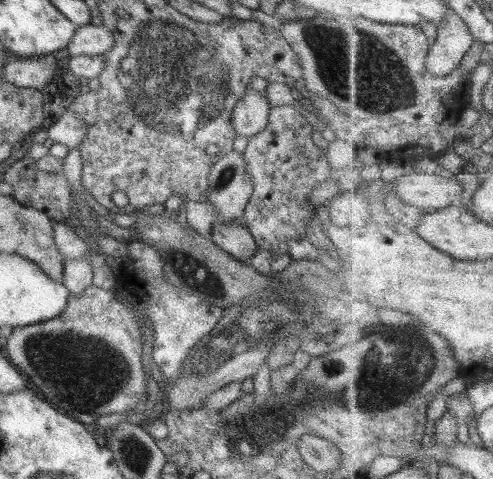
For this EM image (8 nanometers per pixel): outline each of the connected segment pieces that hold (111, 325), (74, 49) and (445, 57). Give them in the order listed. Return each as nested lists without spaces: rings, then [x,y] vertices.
[[[92,284],[85,289],[82,297],[70,296],[70,298],[67,298],[64,312],[60,313],[56,318],[44,320],[44,322],[38,324],[12,328],[11,336],[6,342],[6,350],[8,351],[8,356],[10,356],[10,363],[16,365],[30,383],[38,386],[38,390],[44,394],[48,402],[52,403],[61,412],[74,418],[74,420],[79,420],[82,424],[90,427],[88,424],[94,424],[100,416],[116,414],[116,412],[124,413],[130,410],[139,410],[140,408],[144,409],[143,404],[148,398],[148,393],[146,392],[148,382],[144,375],[144,366],[142,365],[142,352],[144,350],[141,329],[136,316],[123,304],[123,295],[118,294],[115,289],[103,290],[100,285]]]
[[[90,23],[77,27],[67,48],[71,57],[80,55],[96,56],[108,52],[112,48],[112,44],[114,44],[114,37],[106,27]]]
[[[452,10],[443,26],[438,28],[438,37],[430,51],[428,68],[437,77],[444,78],[460,68],[462,60],[474,48],[476,36],[468,24]]]

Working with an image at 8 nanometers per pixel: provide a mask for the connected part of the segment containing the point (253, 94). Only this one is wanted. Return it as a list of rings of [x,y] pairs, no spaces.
[[[248,85],[232,113],[232,126],[236,134],[250,138],[263,131],[269,121],[270,109],[271,104],[266,95]]]

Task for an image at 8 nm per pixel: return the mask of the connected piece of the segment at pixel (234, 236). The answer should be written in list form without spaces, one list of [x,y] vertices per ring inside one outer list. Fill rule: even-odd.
[[[236,221],[216,224],[211,233],[211,241],[228,255],[245,263],[248,263],[259,249],[248,228]]]

